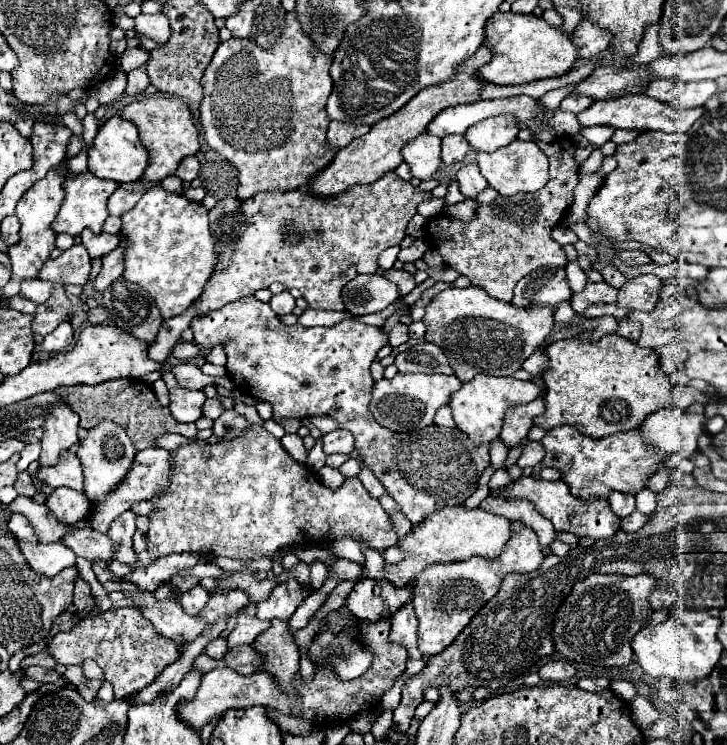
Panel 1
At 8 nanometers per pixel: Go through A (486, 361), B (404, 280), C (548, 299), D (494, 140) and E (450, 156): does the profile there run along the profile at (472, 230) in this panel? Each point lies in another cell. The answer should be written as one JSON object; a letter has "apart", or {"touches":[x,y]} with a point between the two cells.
{"A":{"touches":[489,294]},"B":"apart","C":{"touches":[532,272]},"D":"apart","E":"apart"}

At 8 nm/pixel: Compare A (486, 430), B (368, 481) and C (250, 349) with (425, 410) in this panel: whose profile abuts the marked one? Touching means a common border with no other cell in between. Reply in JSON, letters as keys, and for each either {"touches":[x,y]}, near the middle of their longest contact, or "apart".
{"A":{"touches":[453,393]},"B":"apart","C":{"touches":[389,428]}}

